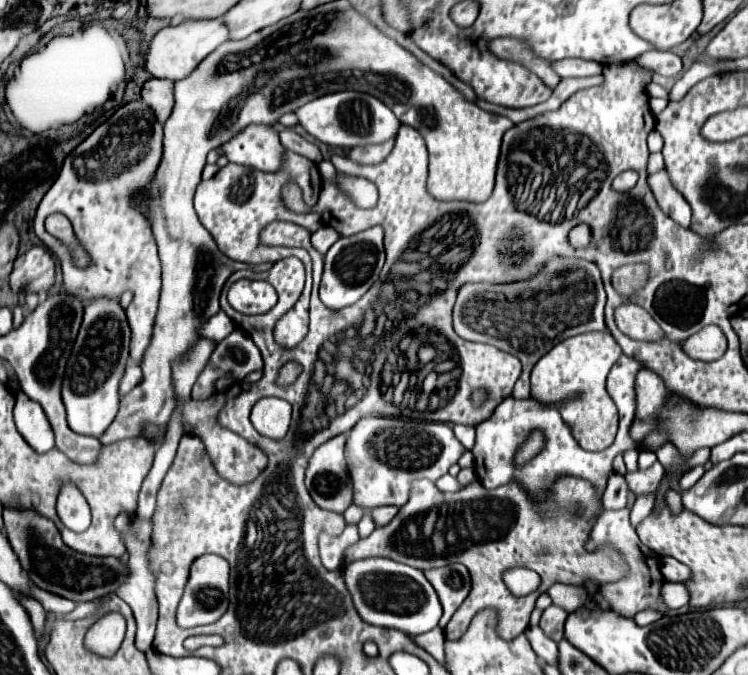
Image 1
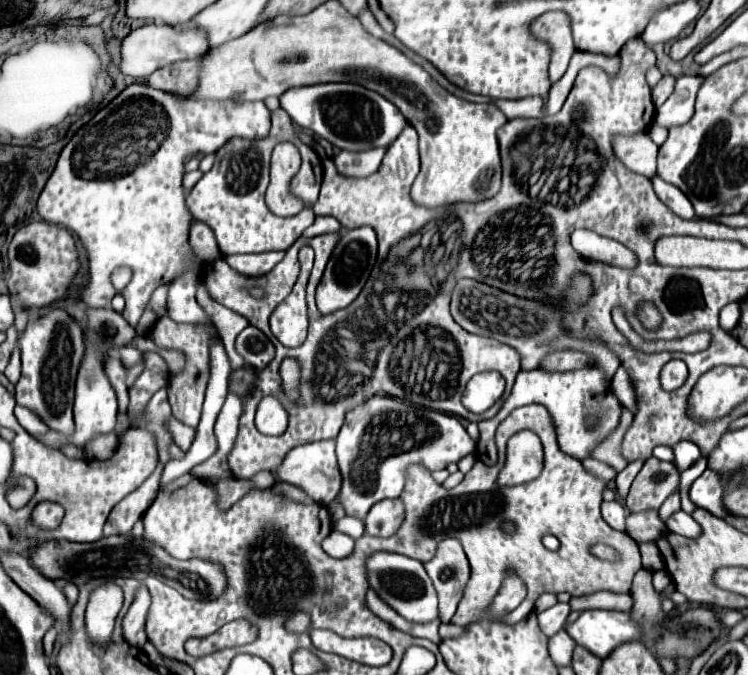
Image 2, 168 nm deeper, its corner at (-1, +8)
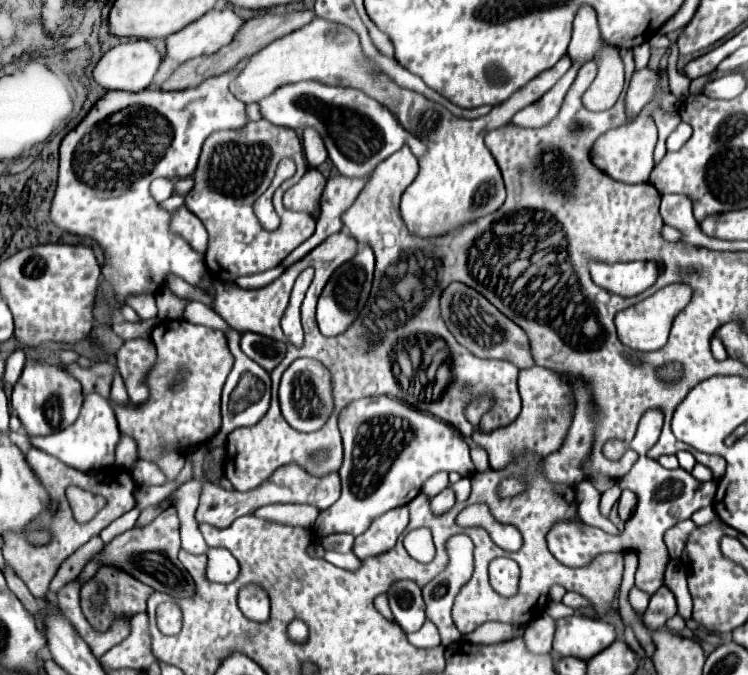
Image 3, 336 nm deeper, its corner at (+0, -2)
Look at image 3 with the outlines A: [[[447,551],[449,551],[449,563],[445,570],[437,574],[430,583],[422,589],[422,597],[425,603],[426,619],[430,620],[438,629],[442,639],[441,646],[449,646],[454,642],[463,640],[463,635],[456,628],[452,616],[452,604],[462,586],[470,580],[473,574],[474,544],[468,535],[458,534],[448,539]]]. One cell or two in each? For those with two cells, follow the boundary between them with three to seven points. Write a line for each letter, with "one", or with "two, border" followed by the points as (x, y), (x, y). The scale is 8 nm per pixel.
A: one

